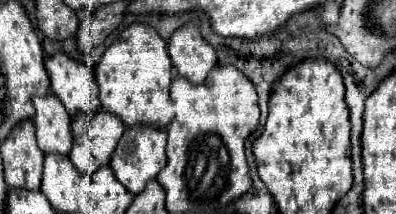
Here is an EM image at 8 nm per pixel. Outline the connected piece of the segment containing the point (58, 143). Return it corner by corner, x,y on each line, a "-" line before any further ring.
51,92
45,96
33,96
35,106
35,128
37,128
37,146
41,152
59,152
67,154
73,138
71,138
71,116
57,96

